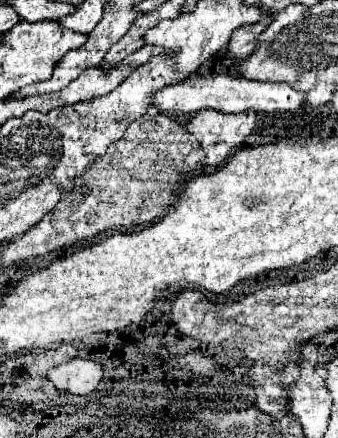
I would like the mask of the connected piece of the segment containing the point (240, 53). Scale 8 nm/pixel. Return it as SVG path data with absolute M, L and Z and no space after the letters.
M270 19L262 21L262 23L256 23L256 25L246 25L246 27L240 27L240 29L232 31L228 47L226 47L226 55L230 59L234 59L234 61L244 61L254 51L256 37L266 29L268 23L270 23Z

